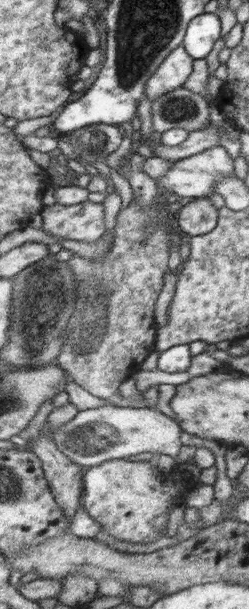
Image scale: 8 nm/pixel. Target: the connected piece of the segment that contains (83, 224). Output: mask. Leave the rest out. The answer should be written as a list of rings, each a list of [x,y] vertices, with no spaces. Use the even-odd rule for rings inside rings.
[[[86,200],[74,205],[52,204],[43,207],[43,231],[58,239],[94,242],[107,232],[103,202]]]

